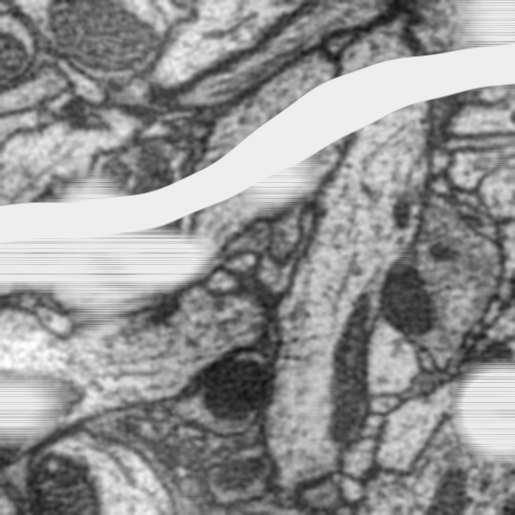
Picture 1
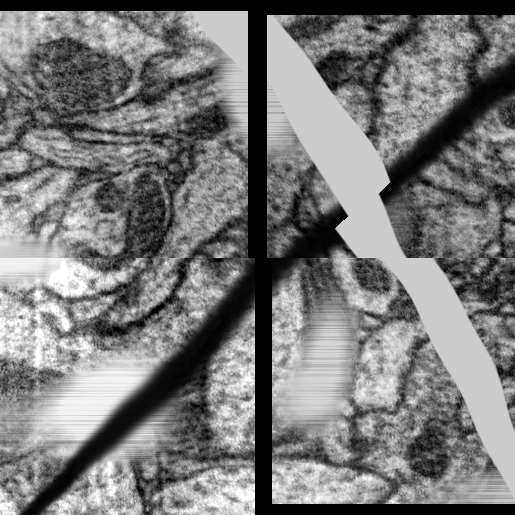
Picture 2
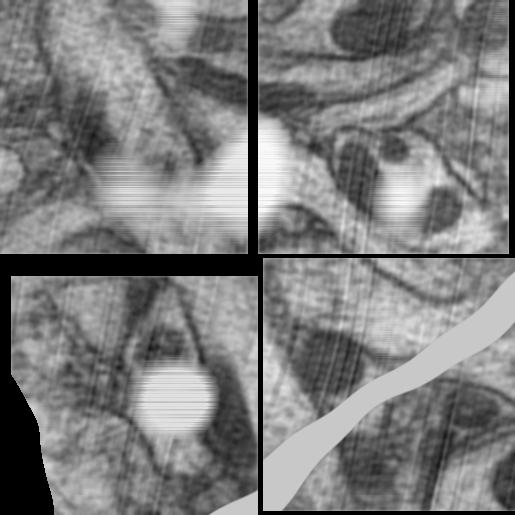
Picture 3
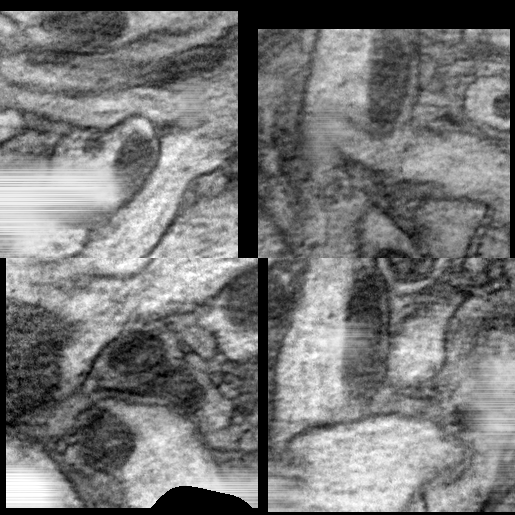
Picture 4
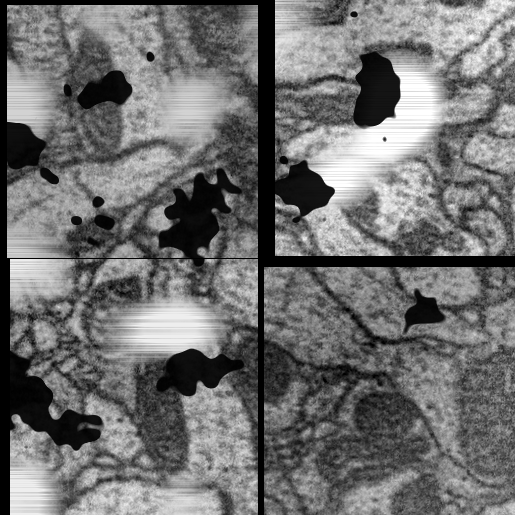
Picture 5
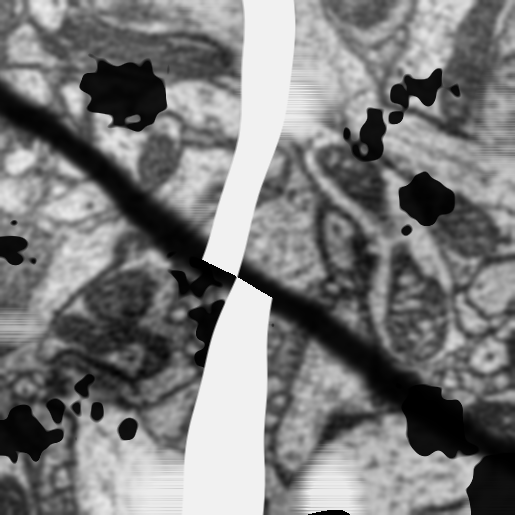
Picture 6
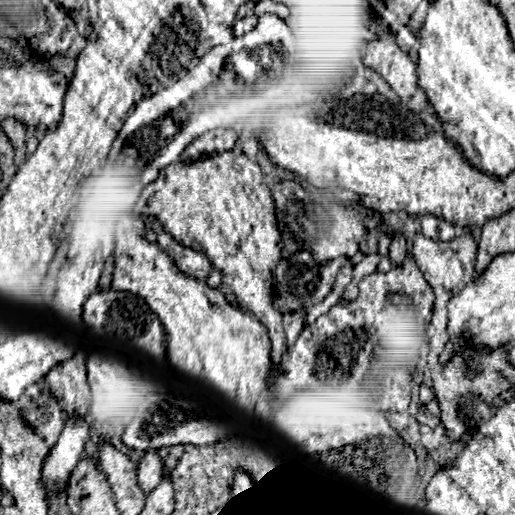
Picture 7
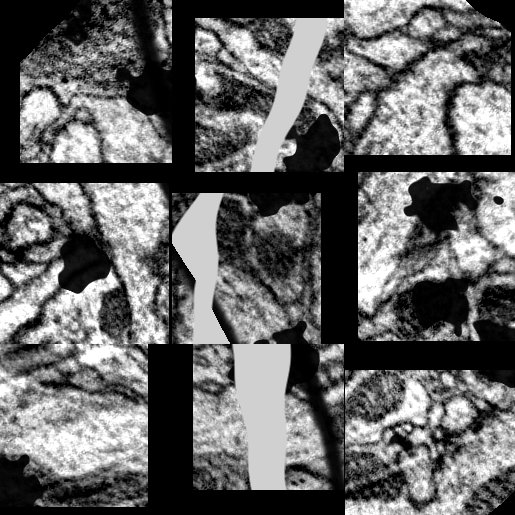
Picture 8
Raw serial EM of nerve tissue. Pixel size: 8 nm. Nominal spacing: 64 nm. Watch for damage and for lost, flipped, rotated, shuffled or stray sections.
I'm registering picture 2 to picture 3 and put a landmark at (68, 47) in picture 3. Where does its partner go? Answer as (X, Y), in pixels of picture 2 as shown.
(461, 46)

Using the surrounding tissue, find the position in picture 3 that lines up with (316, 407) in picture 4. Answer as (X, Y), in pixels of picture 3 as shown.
(315, 502)

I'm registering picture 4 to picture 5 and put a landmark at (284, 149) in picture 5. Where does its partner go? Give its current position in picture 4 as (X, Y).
(204, 109)

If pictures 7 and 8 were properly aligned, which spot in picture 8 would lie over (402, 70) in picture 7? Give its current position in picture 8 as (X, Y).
(474, 248)

